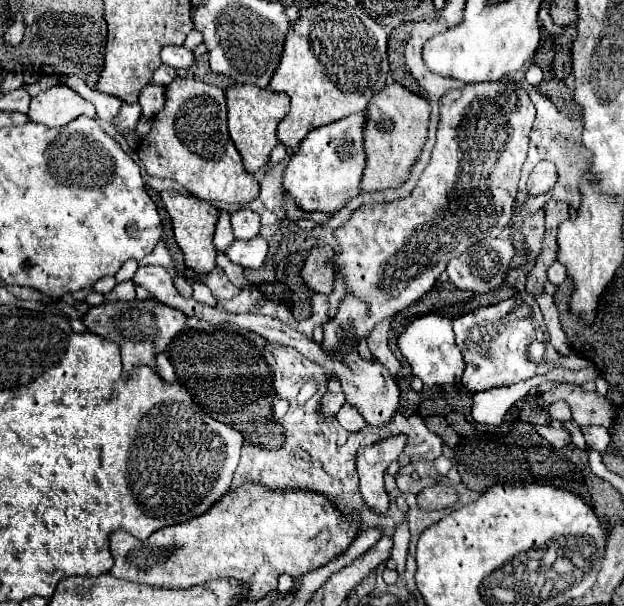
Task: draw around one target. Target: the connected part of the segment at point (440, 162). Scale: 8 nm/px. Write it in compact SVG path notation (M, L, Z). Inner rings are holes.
M514 81L464 85L464 87L448 91L440 99L438 141L436 141L436 147L432 151L430 165L422 173L420 183L412 191L412 195L406 199L400 199L400 201L392 201L392 203L376 203L372 207L360 207L358 211L354 211L352 219L336 231L336 239L340 241L342 253L336 255L334 261L336 261L336 267L342 269L350 293L340 303L336 317L324 325L324 343L322 345L314 343L312 339L290 329L286 323L282 323L274 317L254 315L254 313L234 315L234 313L224 311L228 315L228 319L224 319L224 313L220 309L198 303L196 299L184 299L176 291L176 287L172 283L172 275L168 273L166 267L160 267L160 265L138 267L132 281L136 285L146 287L154 299L158 299L174 309L184 311L188 317L196 315L198 319L208 321L208 323L224 323L226 321L228 325L236 325L240 329L248 329L248 331L262 335L268 343L278 343L278 345L288 345L288 347L298 349L302 355L306 355L314 363L318 363L324 369L334 371L338 375L342 391L346 395L346 401L352 403L360 411L360 415L364 417L364 421L368 425L384 427L392 421L392 417L398 411L400 391L398 391L396 381L392 379L392 375L388 373L388 369L384 365L368 363L358 355L358 341L366 339L370 329L378 321L382 321L390 315L396 315L398 311L412 305L414 301L418 301L424 293L428 293L432 289L432 285L438 279L438 249L470 247L480 239L498 237L510 225L512 205L514 205L514 197L518 191L520 169L526 161L528 135L530 135L530 129L534 123L534 115L536 115L536 109L534 109L528 93L524 91L524 87L520 83L514 83ZM328 351L332 351L336 357L330 357Z

